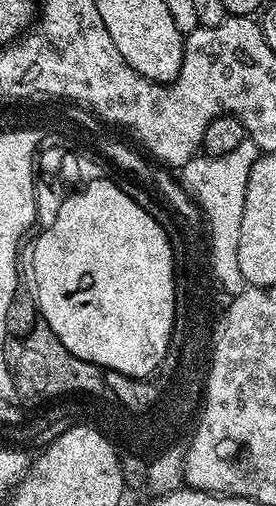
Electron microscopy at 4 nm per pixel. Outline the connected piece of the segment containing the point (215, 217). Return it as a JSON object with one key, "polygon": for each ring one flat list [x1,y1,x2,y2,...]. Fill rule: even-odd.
{"polygon":[[246,137,243,145,231,149,231,153,194,157,179,168,179,182,192,199,205,203,208,220,213,225,213,240,217,243,217,275,225,279,224,286,235,287,236,282,245,283,243,273,239,273,239,229,243,225,243,201,247,197,247,181,259,148,252,139]]}

